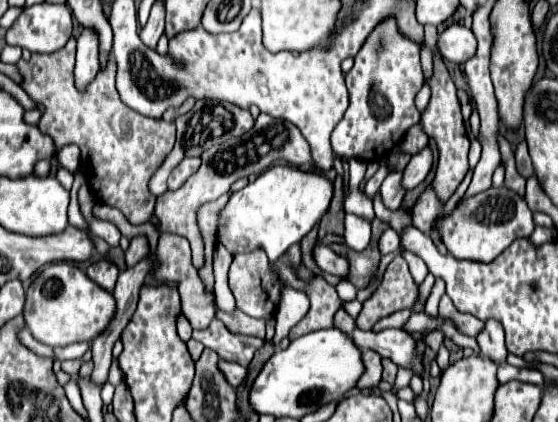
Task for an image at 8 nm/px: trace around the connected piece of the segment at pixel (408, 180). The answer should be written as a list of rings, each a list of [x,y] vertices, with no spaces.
[[[425,148],[425,150],[421,150],[419,154],[411,156],[409,164],[407,164],[405,170],[403,170],[401,188],[403,188],[403,190],[413,190],[415,186],[419,186],[419,184],[425,180],[425,176],[429,174],[431,164],[433,164],[433,156],[431,156],[431,150],[429,150],[429,148]]]

